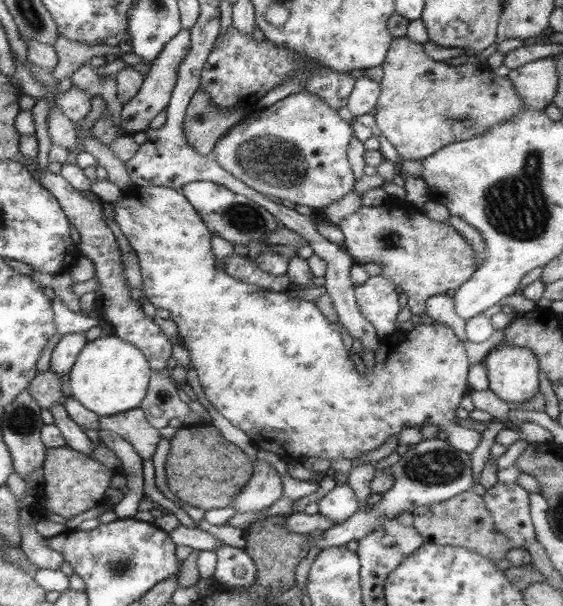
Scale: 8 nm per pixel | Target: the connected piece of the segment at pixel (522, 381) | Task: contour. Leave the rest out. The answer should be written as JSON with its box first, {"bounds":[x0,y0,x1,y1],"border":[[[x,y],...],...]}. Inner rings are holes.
{"bounds":[482,347,537,404],"border":[[[496,347],[482,359],[488,389],[507,404],[523,404],[537,394],[537,359],[531,351]]]}

